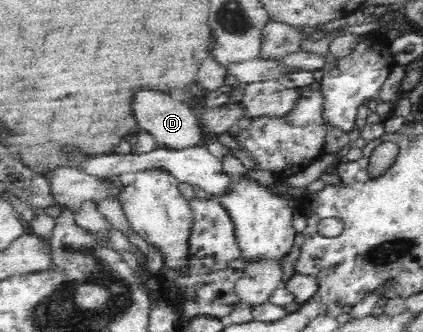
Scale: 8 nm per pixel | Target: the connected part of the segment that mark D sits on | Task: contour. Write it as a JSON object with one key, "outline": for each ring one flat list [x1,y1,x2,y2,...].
{"outline":[[137,91,133,97,133,115,137,119,140,130,146,131,155,140,157,148,173,148,176,150,195,145,206,144,208,135,202,131,198,112,189,108,184,102,175,100,169,93,163,91]]}

